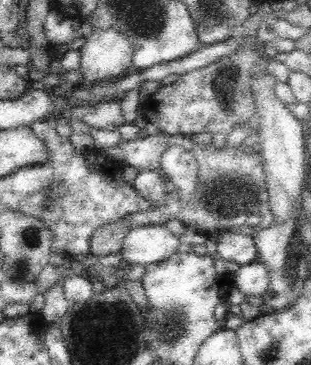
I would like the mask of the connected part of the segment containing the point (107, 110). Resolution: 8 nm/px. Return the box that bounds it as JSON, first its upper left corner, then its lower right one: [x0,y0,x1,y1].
[67,99,125,131]

